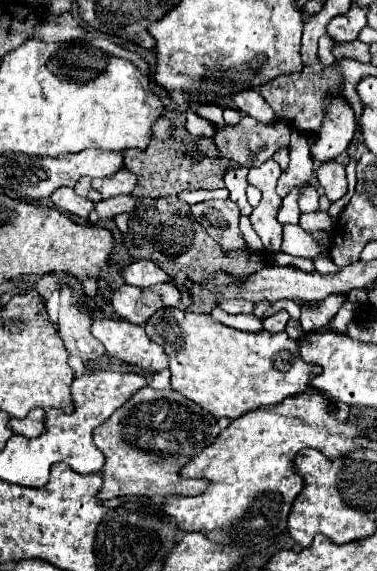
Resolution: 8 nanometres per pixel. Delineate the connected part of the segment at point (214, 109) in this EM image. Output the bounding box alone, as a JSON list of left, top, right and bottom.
[196,103,224,131]

